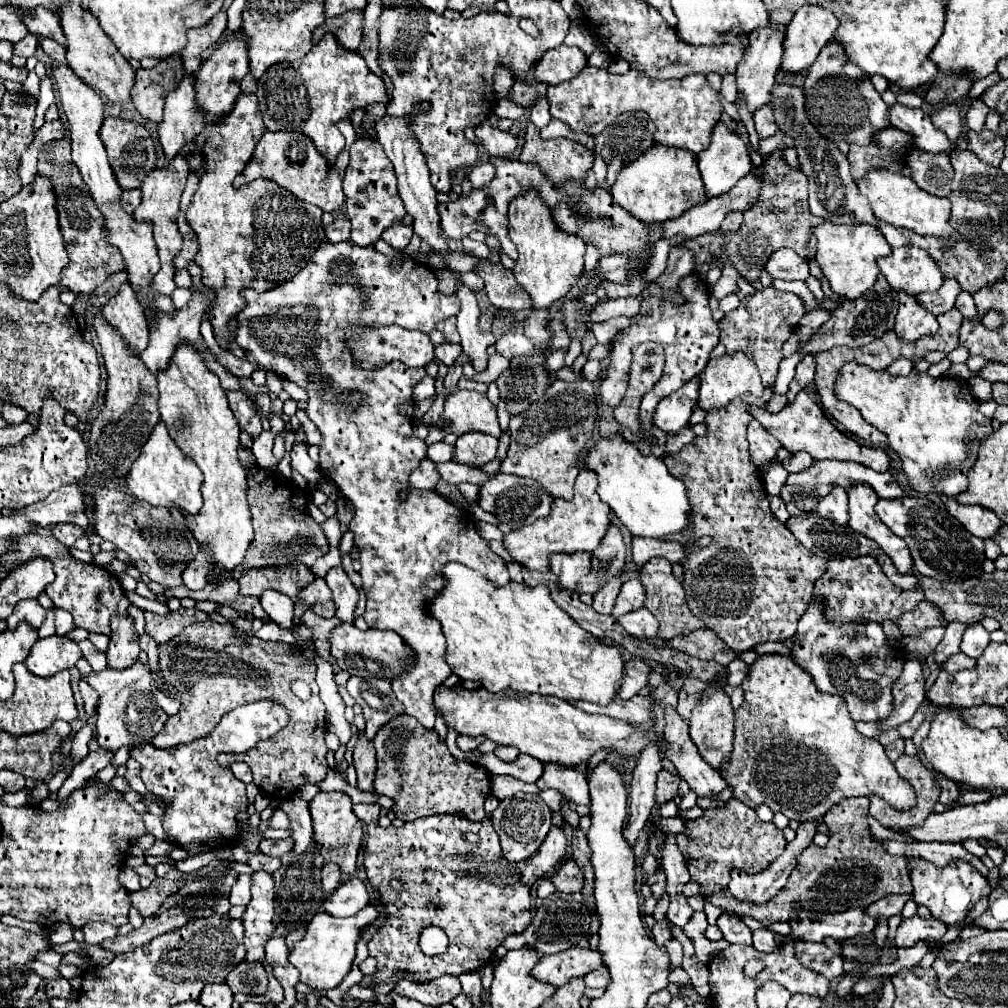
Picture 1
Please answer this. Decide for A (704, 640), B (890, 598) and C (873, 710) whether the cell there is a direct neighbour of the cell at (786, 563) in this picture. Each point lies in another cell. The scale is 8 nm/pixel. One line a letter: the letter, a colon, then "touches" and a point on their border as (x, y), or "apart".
A: touches (722, 640)
B: touches (819, 578)
C: touches (801, 616)

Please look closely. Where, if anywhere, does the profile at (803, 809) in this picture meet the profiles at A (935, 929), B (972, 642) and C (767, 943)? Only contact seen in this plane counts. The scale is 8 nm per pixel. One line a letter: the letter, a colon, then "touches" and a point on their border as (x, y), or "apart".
A: apart
B: apart
C: apart

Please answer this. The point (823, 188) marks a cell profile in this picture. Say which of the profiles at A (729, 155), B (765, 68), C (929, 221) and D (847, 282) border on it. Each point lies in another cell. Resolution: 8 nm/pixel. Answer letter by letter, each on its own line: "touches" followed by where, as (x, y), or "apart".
A: apart
B: touches (770, 93)
C: touches (867, 199)
D: touches (851, 222)

